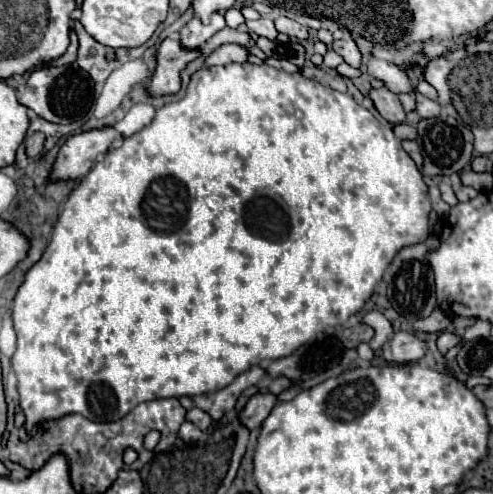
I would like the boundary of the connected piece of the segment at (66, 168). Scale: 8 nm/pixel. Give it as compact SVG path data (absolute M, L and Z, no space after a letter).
M113 127L69 137L59 149L59 155L49 173L49 181L57 183L81 179L93 167L97 155L105 155L117 137L121 135Z

